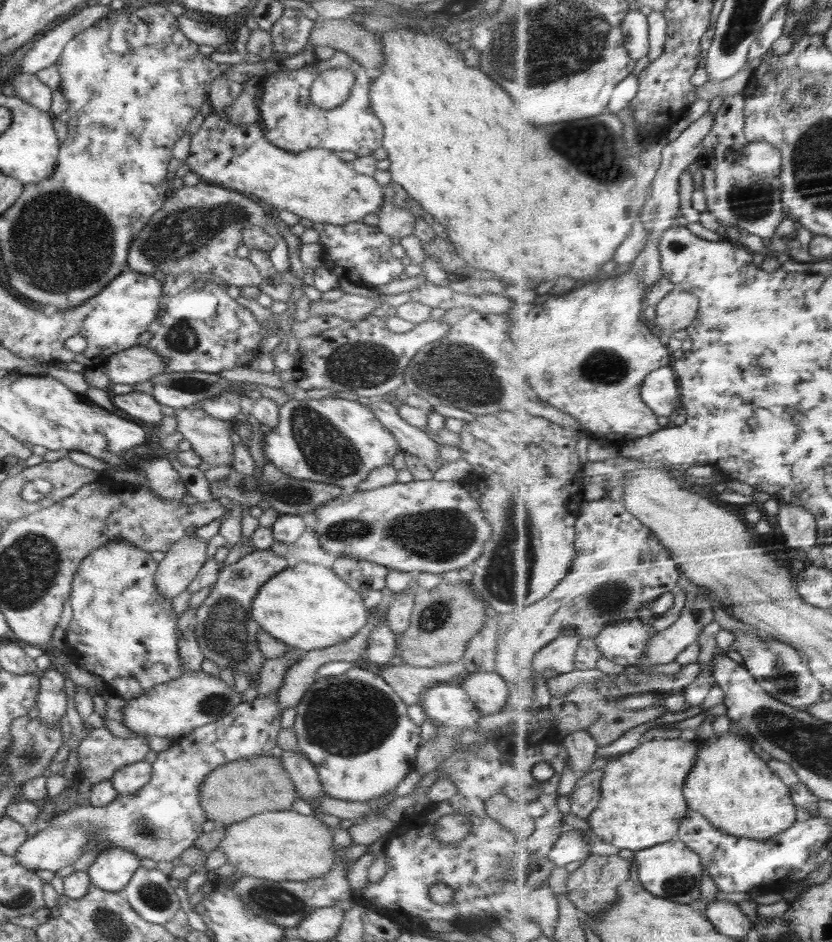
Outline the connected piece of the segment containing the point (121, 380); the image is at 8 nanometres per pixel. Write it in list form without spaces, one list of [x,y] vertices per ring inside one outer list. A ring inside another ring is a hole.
[[[136,344],[108,357],[102,372],[111,384],[136,384],[150,381],[153,376],[166,372],[166,361],[147,346]]]

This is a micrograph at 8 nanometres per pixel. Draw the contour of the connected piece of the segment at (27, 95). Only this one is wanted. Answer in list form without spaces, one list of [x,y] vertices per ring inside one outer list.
[[[18,74],[11,82],[14,94],[41,111],[49,111],[52,102],[52,89],[48,88],[35,74]]]

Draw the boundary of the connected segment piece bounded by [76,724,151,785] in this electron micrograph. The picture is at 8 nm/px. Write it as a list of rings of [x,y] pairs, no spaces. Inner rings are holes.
[[[96,724],[90,730],[90,733],[82,739],[77,750],[81,770],[77,773],[76,780],[80,780],[81,782],[84,779],[88,779],[93,785],[94,783],[110,779],[113,772],[121,766],[144,761],[146,754],[150,752],[151,748],[149,747],[147,740],[142,737],[116,737],[106,727]]]

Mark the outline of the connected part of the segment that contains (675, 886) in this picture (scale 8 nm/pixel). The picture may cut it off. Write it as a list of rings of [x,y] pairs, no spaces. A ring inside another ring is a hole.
[[[674,838],[670,842],[638,851],[634,860],[642,883],[646,890],[652,892],[652,894],[672,900],[672,902],[690,905],[696,905],[698,898],[702,898],[704,864],[701,854],[691,849],[679,838]]]

